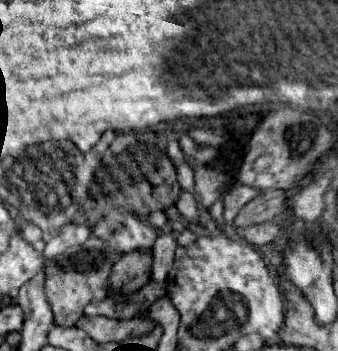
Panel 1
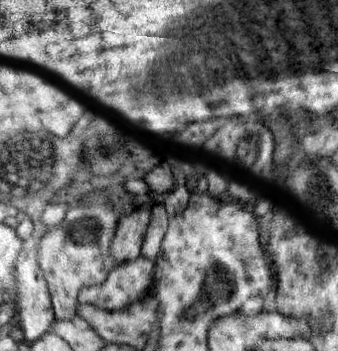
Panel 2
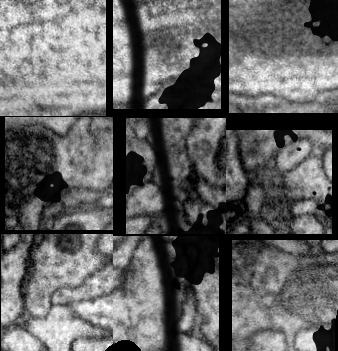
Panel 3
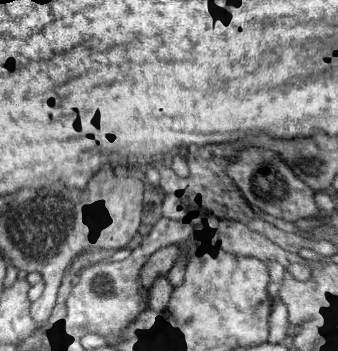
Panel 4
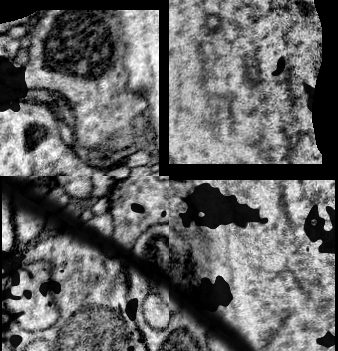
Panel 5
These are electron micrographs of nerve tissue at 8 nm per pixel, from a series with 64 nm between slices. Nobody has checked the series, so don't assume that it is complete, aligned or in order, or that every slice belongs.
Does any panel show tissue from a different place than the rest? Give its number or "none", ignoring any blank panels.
none

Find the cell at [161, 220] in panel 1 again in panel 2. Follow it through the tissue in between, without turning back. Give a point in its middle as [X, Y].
[135, 186]

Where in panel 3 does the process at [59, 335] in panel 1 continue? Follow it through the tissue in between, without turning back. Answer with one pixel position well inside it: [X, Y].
[57, 331]

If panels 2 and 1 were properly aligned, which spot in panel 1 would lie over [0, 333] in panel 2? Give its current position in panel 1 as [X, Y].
[0, 341]

